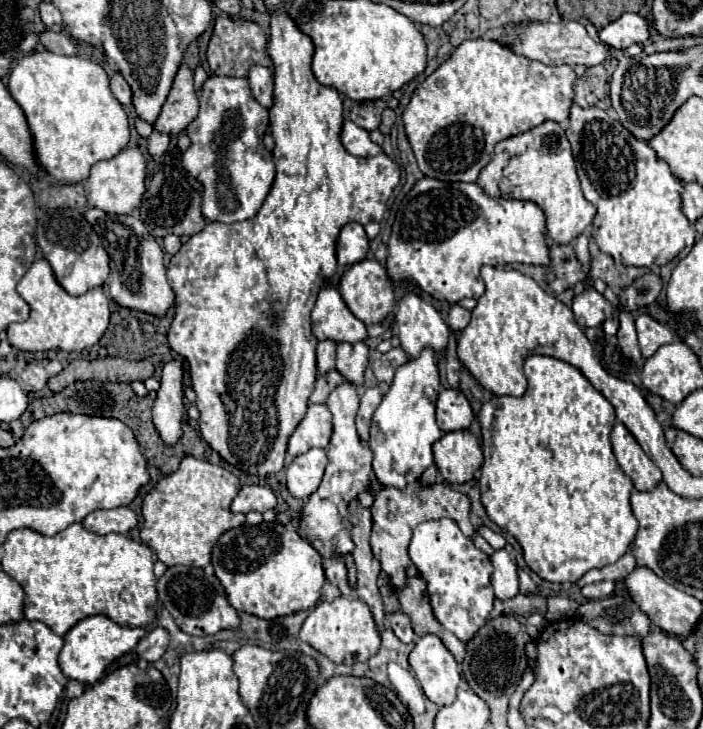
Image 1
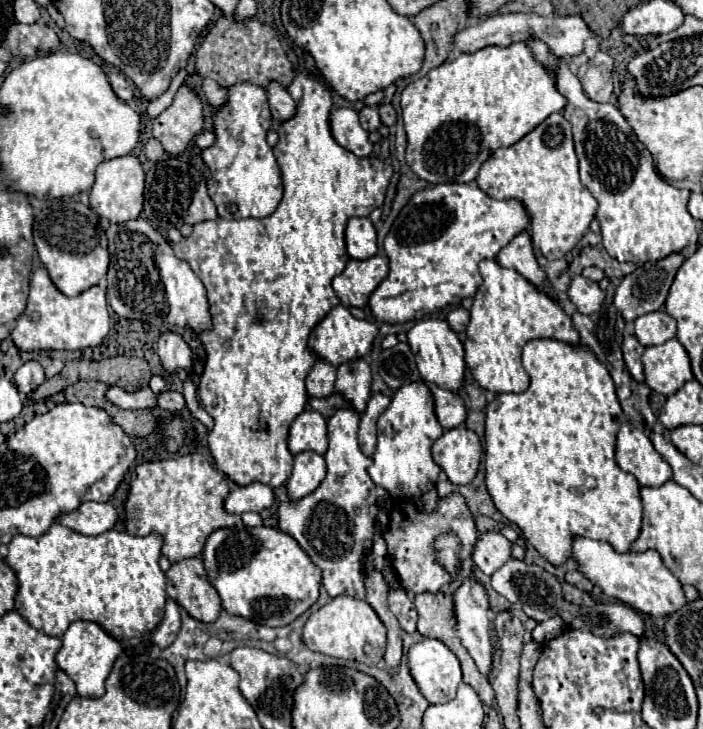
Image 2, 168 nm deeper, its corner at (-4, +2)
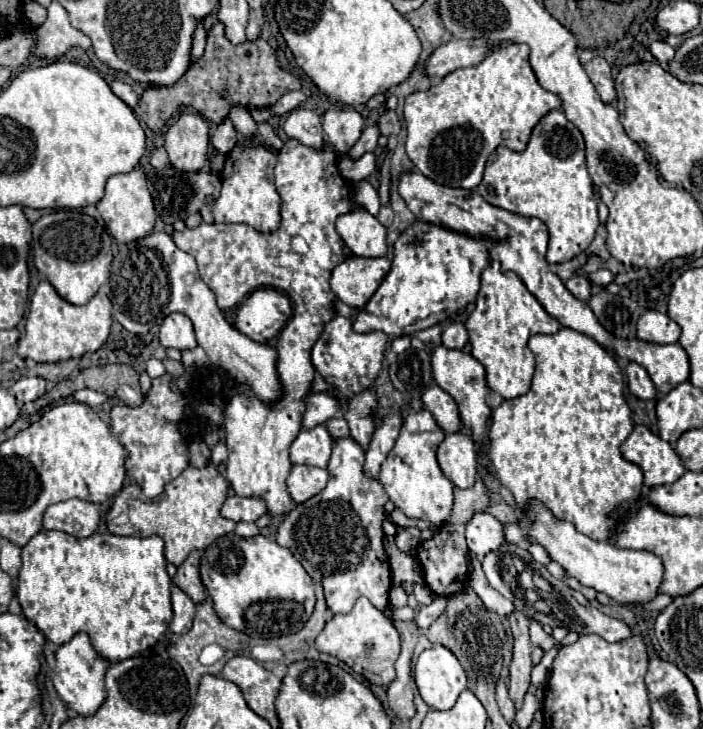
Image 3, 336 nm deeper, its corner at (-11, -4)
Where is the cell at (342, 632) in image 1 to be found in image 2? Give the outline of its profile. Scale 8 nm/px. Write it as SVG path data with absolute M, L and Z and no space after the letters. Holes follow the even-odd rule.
M348 595L334 597L316 613L312 613L304 625L302 637L312 651L366 663L370 667L380 665L386 651L386 627L376 615L376 611L366 601L360 601Z

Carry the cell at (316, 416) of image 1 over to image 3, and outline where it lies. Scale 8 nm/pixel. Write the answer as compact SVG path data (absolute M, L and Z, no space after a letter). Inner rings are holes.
M325 425L303 429L291 443L291 461L295 465L327 467L331 457L331 447L333 447L333 437L329 435Z

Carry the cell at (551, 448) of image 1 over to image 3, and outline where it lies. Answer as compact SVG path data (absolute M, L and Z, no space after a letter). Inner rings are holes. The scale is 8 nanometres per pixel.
M563 327L559 333L555 335L533 335L529 339L529 349L533 351L535 355L535 375L533 375L533 385L529 389L529 393L517 397L517 399L509 399L509 401L503 401L495 411L493 411L493 417L491 417L491 429L489 429L489 439L491 439L491 445L489 445L489 459L491 459L491 465L493 465L493 471L499 479L499 483L503 487L507 487L515 501L517 501L517 507L525 509L525 505L529 505L529 501L539 501L543 503L557 519L561 521L571 521L575 525L575 529L595 541L607 541L615 535L615 531L619 531L623 527L623 519L613 519L613 513L615 511L621 511L621 513L633 513L635 507L637 507L637 501L641 497L641 489L643 489L643 473L639 471L639 467L635 467L633 463L625 463L625 459L621 457L621 443L623 439L627 439L627 435L631 435L633 431L633 421L631 421L631 409L627 407L625 399L623 399L623 371L621 367L617 365L617 361L599 345L595 343L593 339L589 339L587 335L579 333L579 331L573 331L573 329L567 329Z

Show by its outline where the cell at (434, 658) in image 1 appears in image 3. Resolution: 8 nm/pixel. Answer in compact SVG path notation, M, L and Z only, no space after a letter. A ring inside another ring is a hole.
M443 645L423 651L415 665L415 681L423 701L431 709L451 709L463 689L467 677L457 657Z

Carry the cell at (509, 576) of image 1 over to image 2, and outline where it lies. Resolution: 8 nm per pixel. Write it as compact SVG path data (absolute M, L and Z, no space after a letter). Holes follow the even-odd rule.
M500 531L480 533L472 547L474 567L484 575L492 575L492 569L498 569L504 561L508 561L508 557L512 557L510 547L512 543Z

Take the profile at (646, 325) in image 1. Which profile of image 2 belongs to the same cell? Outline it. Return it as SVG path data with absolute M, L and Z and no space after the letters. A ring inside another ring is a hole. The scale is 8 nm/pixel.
M652 311L640 315L634 321L634 337L644 345L662 345L664 341L676 337L676 321L664 311Z

